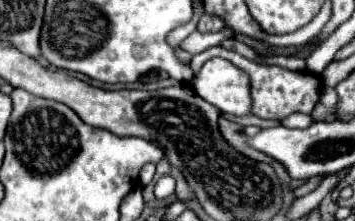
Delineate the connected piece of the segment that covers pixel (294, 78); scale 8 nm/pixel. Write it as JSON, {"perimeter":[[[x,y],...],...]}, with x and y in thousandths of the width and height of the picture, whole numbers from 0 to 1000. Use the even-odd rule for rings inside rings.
{"perimeter":[[[594,208],[583,217],[577,235],[566,244],[549,244],[538,262],[538,308],[544,308],[544,339],[555,335],[555,317],[589,271],[589,262],[634,262],[645,281],[656,281],[662,299],[673,299],[679,317],[690,317],[707,353],[707,439],[713,452],[713,489],[707,516],[755,543],[797,543],[808,534],[814,516],[825,507],[859,507],[876,516],[893,452],[899,452],[899,362],[876,335],[876,326],[820,326],[820,317],[803,317],[792,299],[758,299],[758,290],[724,290],[724,281],[707,281],[696,262],[685,262],[679,244],[668,235],[651,235],[651,226],[634,226],[628,208]]]}

